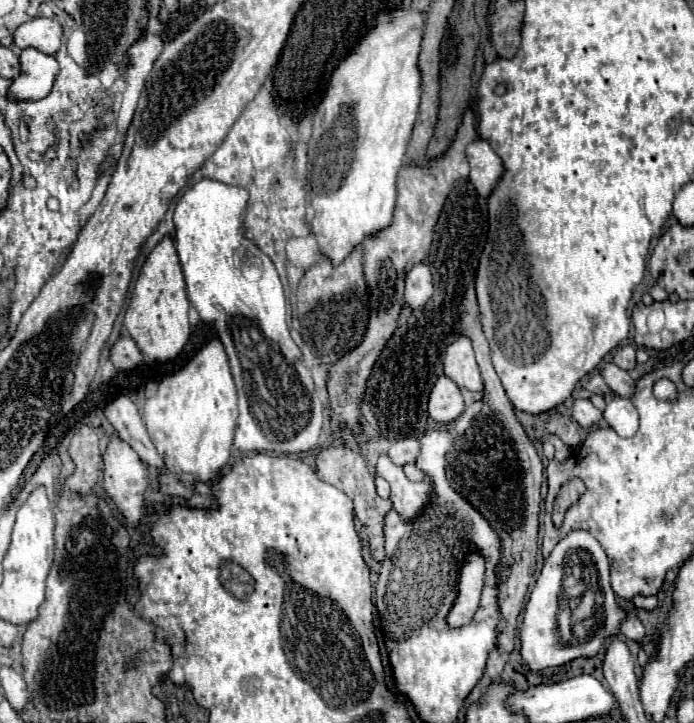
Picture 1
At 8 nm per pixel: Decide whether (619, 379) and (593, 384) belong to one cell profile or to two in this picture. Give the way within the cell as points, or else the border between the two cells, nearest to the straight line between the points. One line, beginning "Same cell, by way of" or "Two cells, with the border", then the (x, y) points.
Two cells, with the border (601, 372), (602, 377), (604, 377), (604, 381), (606, 381), (608, 387), (610, 387), (610, 389), (613, 391), (613, 395)

